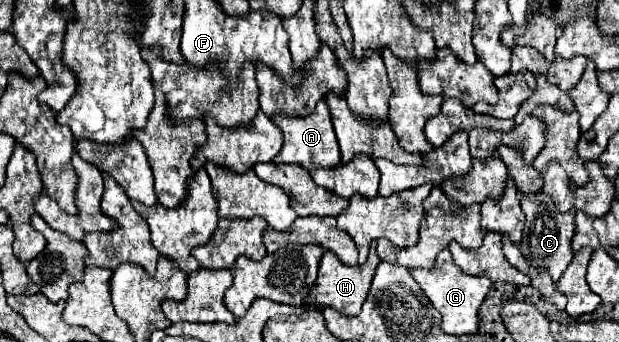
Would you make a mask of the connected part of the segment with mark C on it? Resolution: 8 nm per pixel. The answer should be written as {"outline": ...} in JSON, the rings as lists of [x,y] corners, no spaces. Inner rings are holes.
{"outline":[[[544,193],[538,195],[522,195],[522,211],[526,215],[526,225],[524,225],[524,237],[520,243],[520,251],[524,255],[524,259],[528,259],[528,263],[532,265],[542,265],[550,271],[552,281],[558,281],[560,275],[566,271],[566,267],[572,261],[572,235],[574,235],[574,211],[568,213],[560,213],[556,209],[556,205],[552,203],[552,199]]]}

